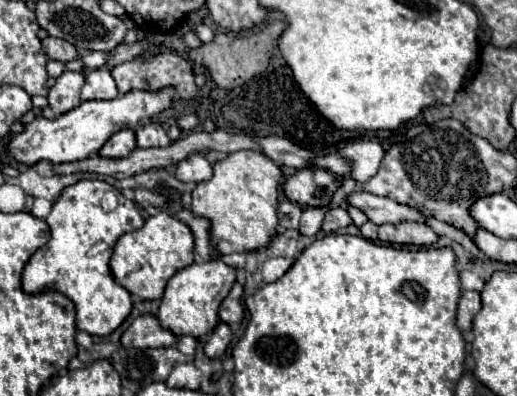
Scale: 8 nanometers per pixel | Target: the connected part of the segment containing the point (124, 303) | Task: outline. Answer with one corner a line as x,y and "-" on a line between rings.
84,179
62,191
46,223
50,225
50,241
26,263
22,273
24,291
38,293
42,289
56,289
64,293
76,305
78,329
108,337
132,311
130,293
118,285
110,271
112,247
124,233
144,225
140,207
106,181

